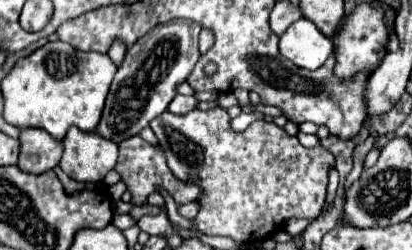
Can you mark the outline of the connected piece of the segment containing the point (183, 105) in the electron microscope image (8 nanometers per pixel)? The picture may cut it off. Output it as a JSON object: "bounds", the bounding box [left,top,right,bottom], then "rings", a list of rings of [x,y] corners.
{"bounds":[169,95,197,113],"rings":[[[175,95],[173,97],[173,101],[169,103],[169,111],[171,113],[187,113],[187,111],[191,111],[191,109],[195,109],[195,105],[197,105],[197,99],[195,97],[187,97],[187,95]]]}

